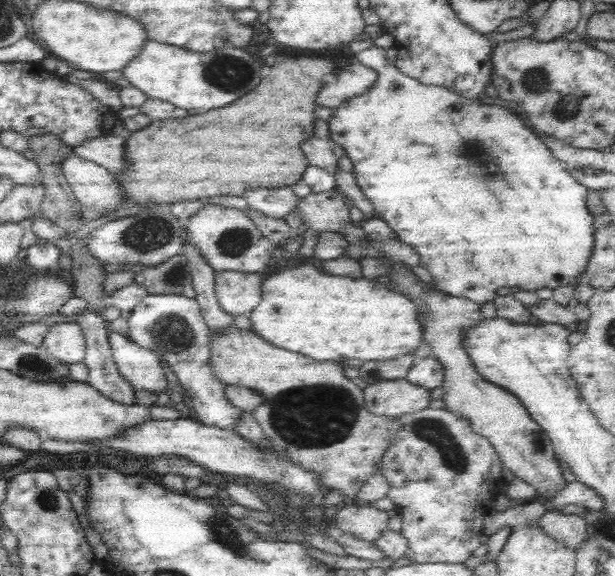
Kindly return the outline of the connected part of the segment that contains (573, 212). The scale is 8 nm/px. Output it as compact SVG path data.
M373 45L355 53L355 62L370 67L377 72L377 82L357 99L344 103L334 110L334 116L329 120L330 136L334 144L346 150L346 157L354 164L354 177L364 196L370 200L376 214L380 215L389 227L398 234L399 239L416 249L419 254L419 264L426 266L432 275L433 284L440 291L449 296L464 297L480 304L493 302L496 290L518 288L522 291L538 292L540 288L556 290L556 288L576 288L585 282L584 276L588 263L591 261L595 249L595 218L587 208L588 188L579 184L569 174L567 166L560 162L543 139L536 136L527 127L520 116L511 113L496 104L485 104L480 100L470 100L450 92L447 88L436 85L425 85L404 76L395 64L388 62L386 51L382 47Z

